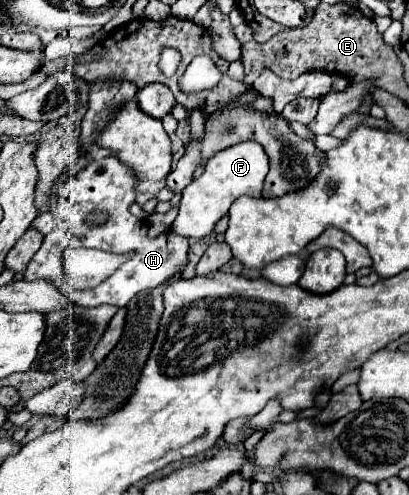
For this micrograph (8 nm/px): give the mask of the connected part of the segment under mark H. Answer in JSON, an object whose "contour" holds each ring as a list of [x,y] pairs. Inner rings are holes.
{"contour":[[[106,157],[100,161],[92,161],[88,167],[84,167],[80,173],[70,177],[58,190],[58,225],[44,237],[42,247],[36,251],[32,261],[28,263],[24,271],[24,279],[48,279],[52,285],[56,285],[62,293],[68,295],[72,305],[82,307],[98,307],[104,303],[126,307],[130,299],[146,289],[154,289],[162,285],[166,279],[174,277],[176,273],[184,271],[188,263],[188,247],[190,241],[186,237],[180,237],[172,233],[172,243],[168,243],[168,235],[158,235],[156,239],[148,237],[148,223],[134,217],[128,207],[136,199],[134,189],[134,175],[132,169],[126,167],[116,157]],[[90,213],[106,213],[108,221],[100,227],[88,227],[84,223],[84,217]],[[66,247],[95,248],[118,255],[132,253],[132,267],[118,267],[114,275],[110,275],[104,283],[100,283],[96,289],[90,291],[74,291],[66,279],[62,269],[62,253]]]}

